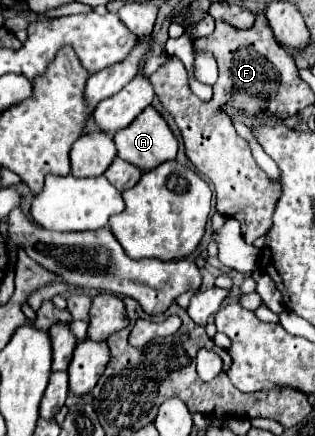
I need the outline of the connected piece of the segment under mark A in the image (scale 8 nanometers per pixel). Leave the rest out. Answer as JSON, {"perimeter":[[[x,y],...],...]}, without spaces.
{"perimeter":[[[146,107],[128,127],[116,131],[114,143],[118,149],[118,157],[140,167],[142,171],[154,169],[164,161],[176,159],[176,151],[178,151],[178,139],[174,137],[174,133],[168,127],[168,123],[164,121],[164,117],[154,107]]]}

